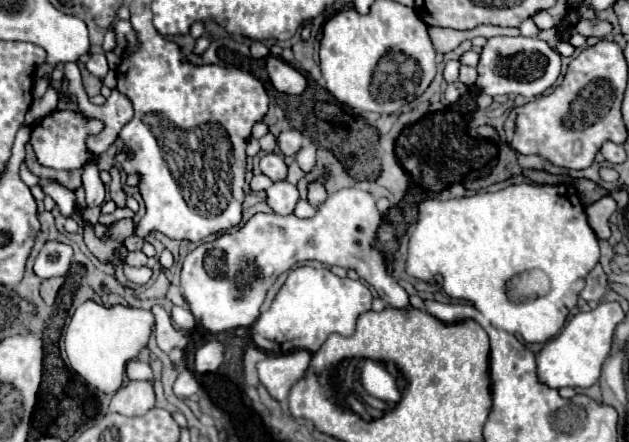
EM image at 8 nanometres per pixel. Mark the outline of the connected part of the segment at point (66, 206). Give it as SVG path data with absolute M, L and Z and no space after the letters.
M48 184L48 186L44 186L44 192L56 202L56 206L60 208L60 212L64 216L72 216L72 212L78 206L78 198L76 198L74 190L68 190L60 184Z

